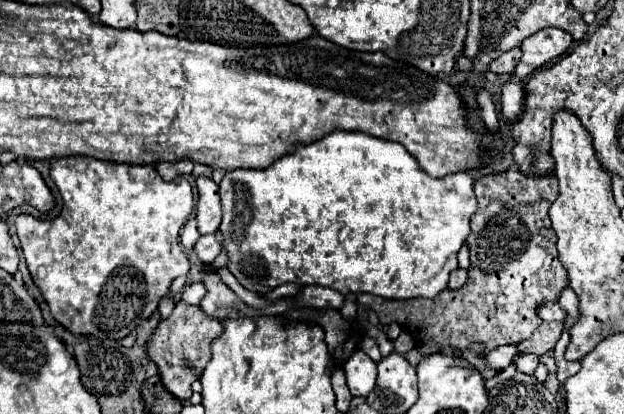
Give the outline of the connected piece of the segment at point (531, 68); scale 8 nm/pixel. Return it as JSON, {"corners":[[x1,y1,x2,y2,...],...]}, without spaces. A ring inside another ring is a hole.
{"corners":[[545,28,541,32,535,32,531,38,525,38,521,44,523,56,515,66,515,76,525,78,533,74,549,60,555,60,557,56,561,56,571,46,571,42,573,42,571,34,559,28]]}

